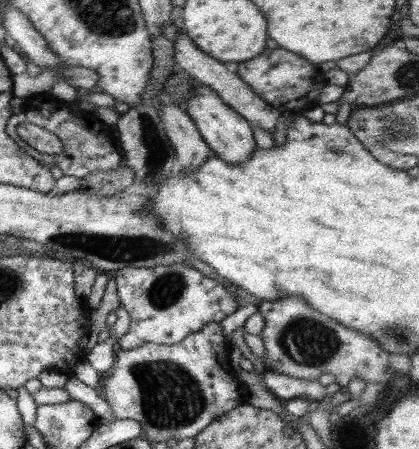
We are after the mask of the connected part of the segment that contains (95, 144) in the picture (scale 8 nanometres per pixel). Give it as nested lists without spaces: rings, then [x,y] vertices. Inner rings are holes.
[[[50,91],[44,92],[41,96],[36,94],[29,98],[24,105],[21,113],[13,114],[5,126],[8,136],[22,149],[26,154],[40,164],[46,167],[58,167],[65,176],[74,176],[78,179],[86,179],[90,173],[96,171],[110,171],[119,166],[122,156],[115,146],[112,136],[113,128],[106,123],[102,123],[95,113],[77,110],[70,103],[62,101],[54,97]],[[21,122],[30,122],[37,124],[46,130],[50,130],[52,134],[56,134],[62,141],[63,150],[58,155],[50,155],[40,153],[33,147],[30,147],[24,140],[20,139],[16,132],[16,127]]]

